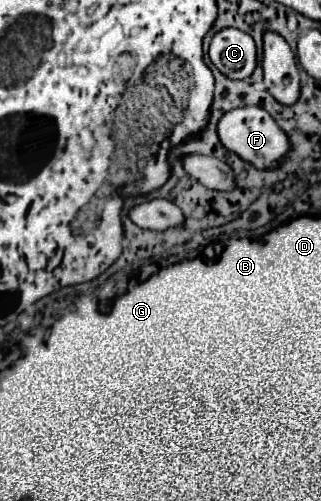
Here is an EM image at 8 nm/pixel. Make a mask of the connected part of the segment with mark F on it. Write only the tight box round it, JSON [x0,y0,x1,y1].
[217,106,291,170]

